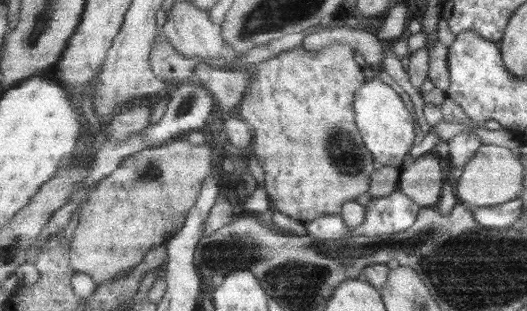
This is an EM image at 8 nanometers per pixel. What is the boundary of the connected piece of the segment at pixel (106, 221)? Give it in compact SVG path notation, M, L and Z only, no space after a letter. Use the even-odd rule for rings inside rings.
M185 137L127 157L115 172L98 183L87 204L79 212L79 225L73 232L73 241L69 247L69 256L77 272L85 273L95 285L101 285L115 278L115 274L141 264L154 247L178 235L185 225L188 212L196 206L204 180L213 168L212 147L206 142L194 146Z

